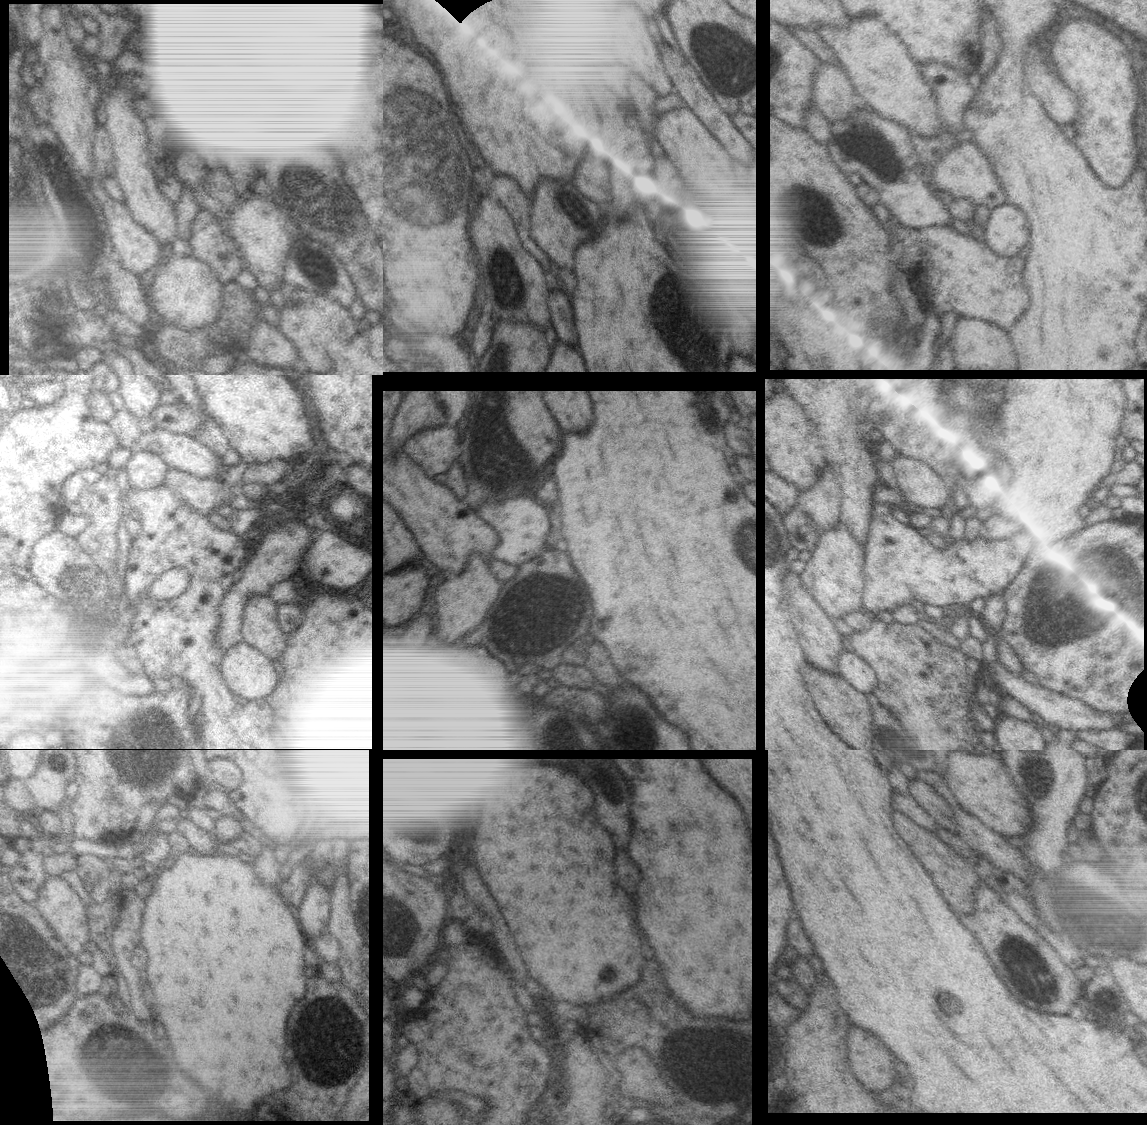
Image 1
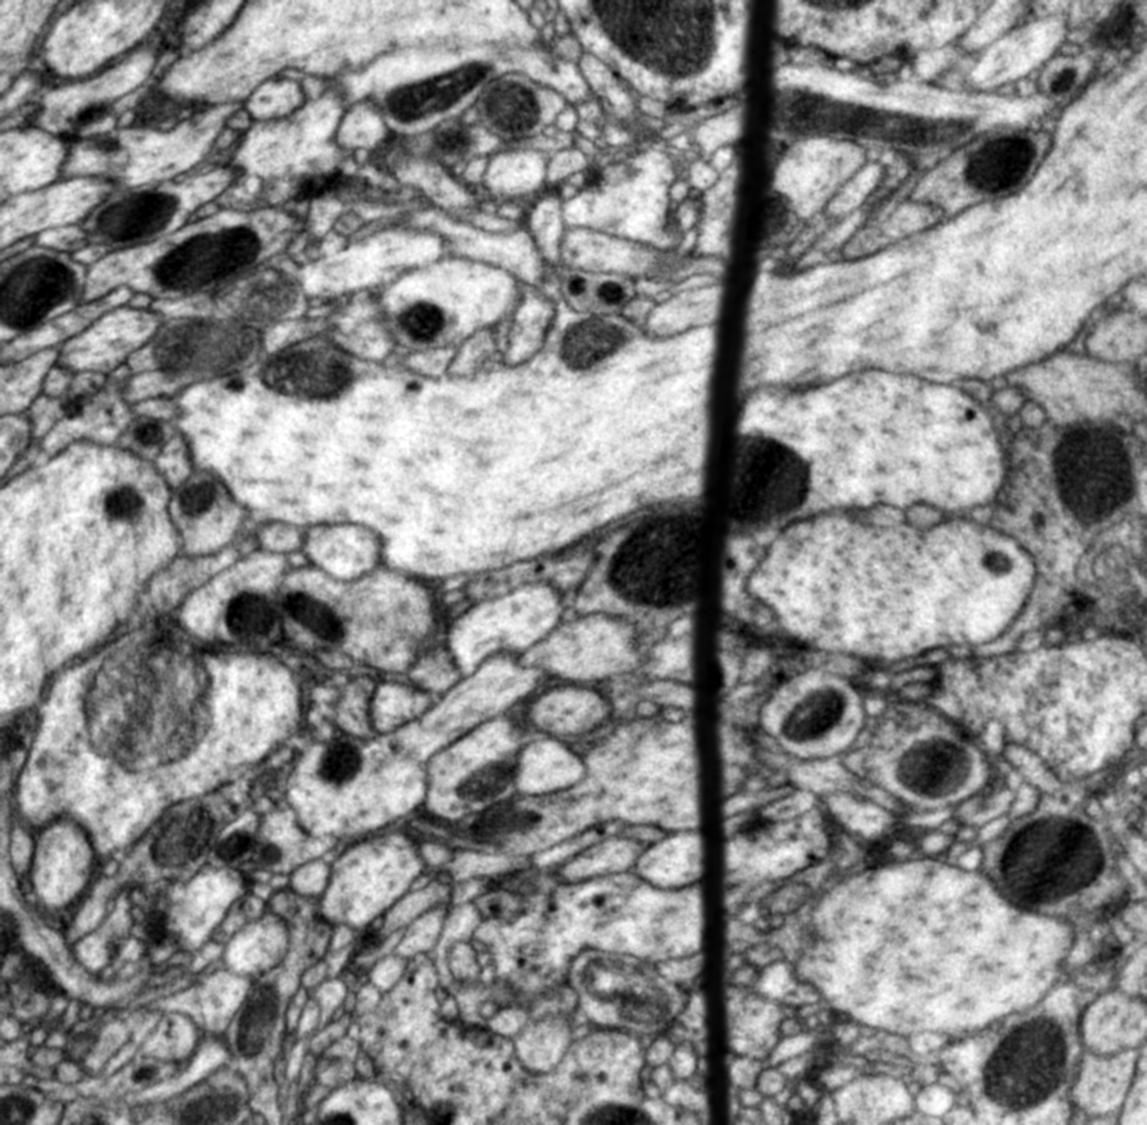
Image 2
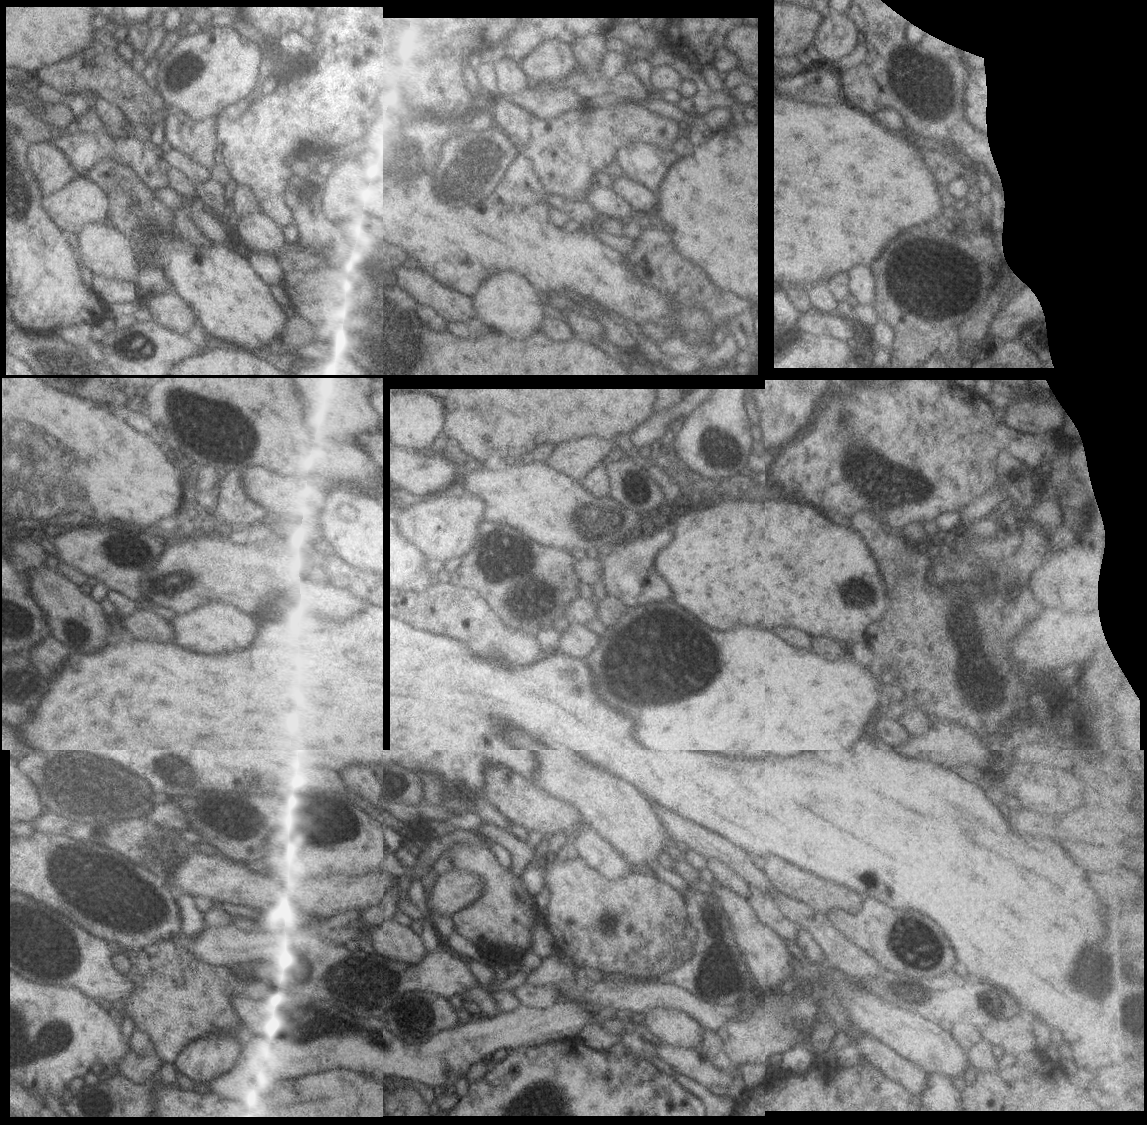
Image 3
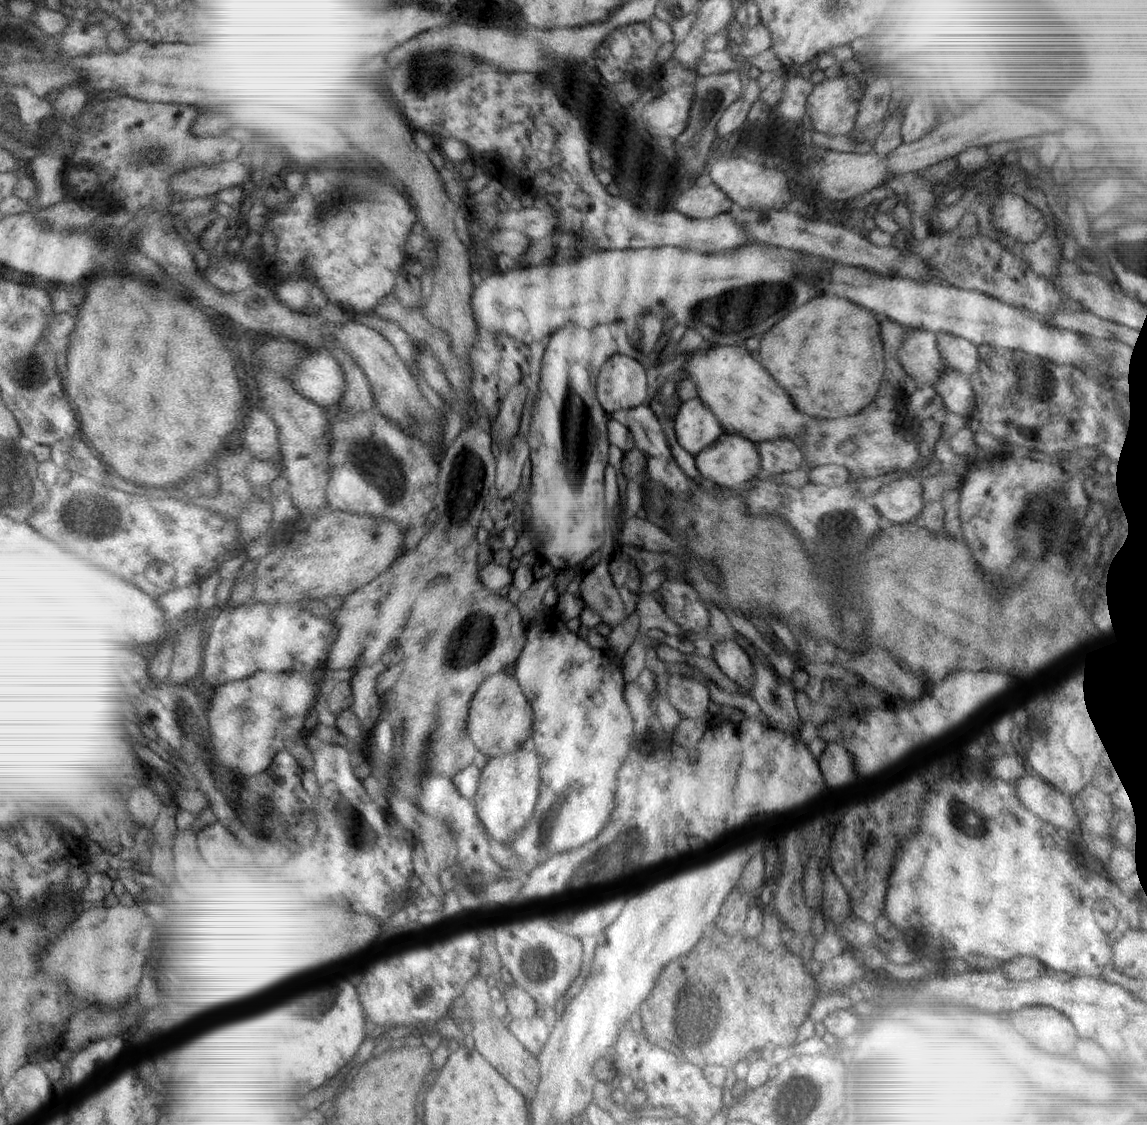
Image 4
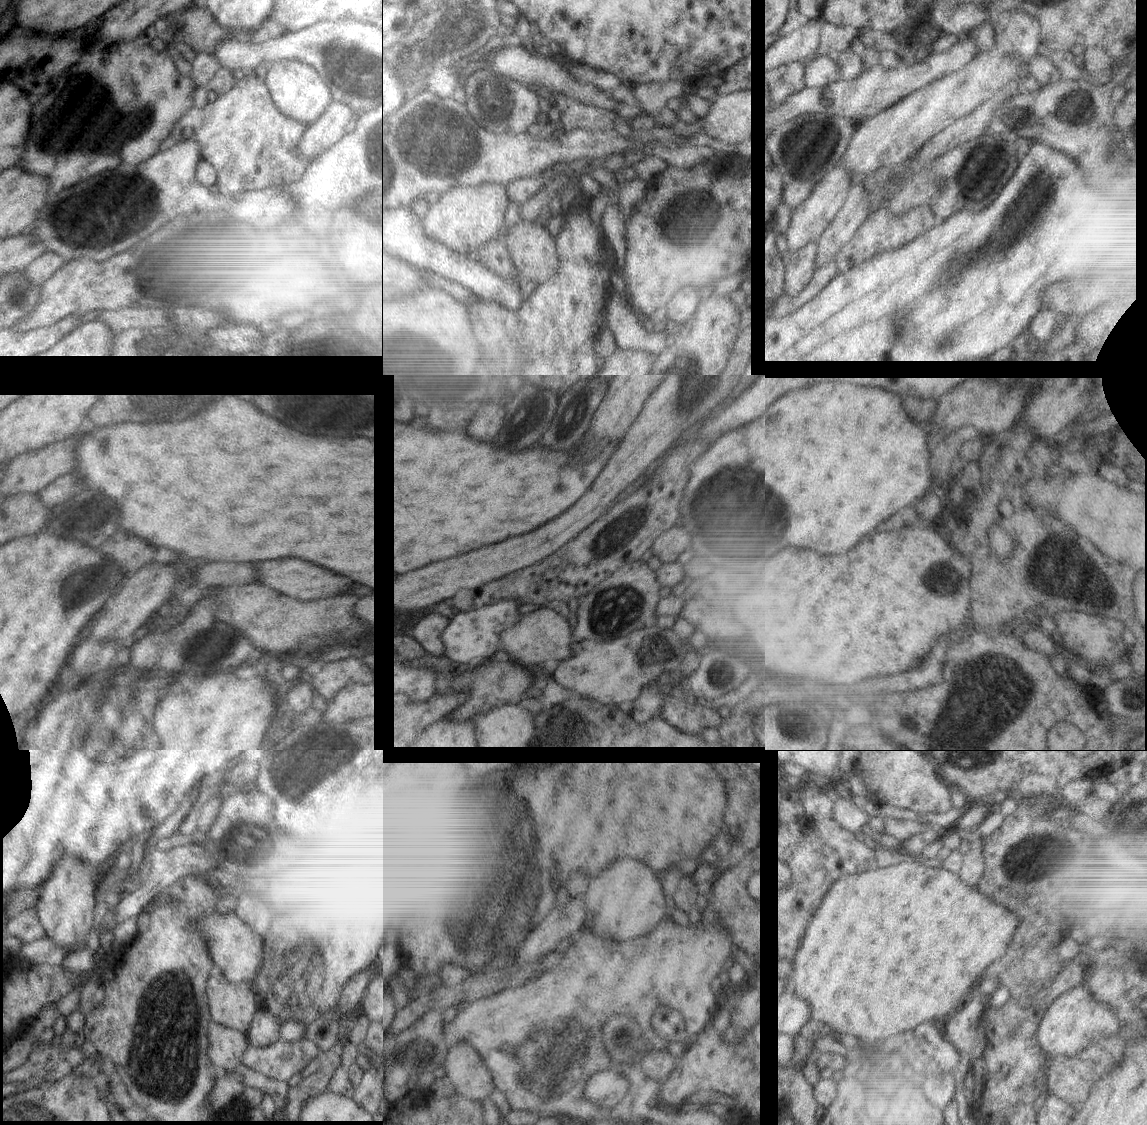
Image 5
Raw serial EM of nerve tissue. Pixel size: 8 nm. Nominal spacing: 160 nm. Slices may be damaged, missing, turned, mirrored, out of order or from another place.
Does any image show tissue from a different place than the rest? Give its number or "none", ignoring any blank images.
4

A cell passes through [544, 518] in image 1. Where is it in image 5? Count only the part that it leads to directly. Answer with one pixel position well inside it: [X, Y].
[469, 635]

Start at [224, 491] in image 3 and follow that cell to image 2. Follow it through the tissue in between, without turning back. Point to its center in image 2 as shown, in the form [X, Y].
[351, 713]

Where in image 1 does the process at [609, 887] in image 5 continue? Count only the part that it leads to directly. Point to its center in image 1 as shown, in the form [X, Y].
[250, 674]

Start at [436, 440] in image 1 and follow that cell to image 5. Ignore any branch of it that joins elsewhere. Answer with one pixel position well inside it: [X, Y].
[417, 682]

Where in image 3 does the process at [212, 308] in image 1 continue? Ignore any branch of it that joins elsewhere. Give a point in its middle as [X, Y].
[107, 251]

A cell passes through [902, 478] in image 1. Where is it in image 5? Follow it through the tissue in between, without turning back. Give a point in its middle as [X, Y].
[461, 220]

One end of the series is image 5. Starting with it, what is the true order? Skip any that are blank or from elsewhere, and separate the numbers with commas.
5, 3, 2, 1

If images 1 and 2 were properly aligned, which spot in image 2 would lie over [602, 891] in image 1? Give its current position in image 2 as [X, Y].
[930, 545]

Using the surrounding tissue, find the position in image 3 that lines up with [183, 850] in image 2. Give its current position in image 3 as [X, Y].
[62, 356]

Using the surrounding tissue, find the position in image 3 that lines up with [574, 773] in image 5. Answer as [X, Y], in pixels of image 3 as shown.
[481, 401]

